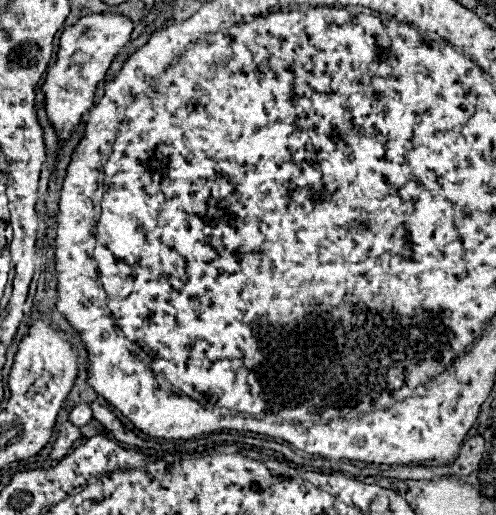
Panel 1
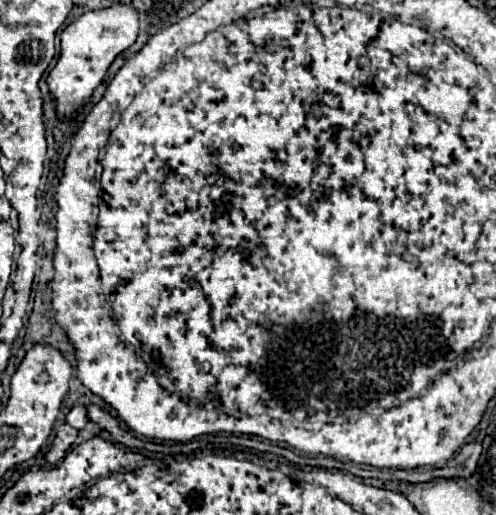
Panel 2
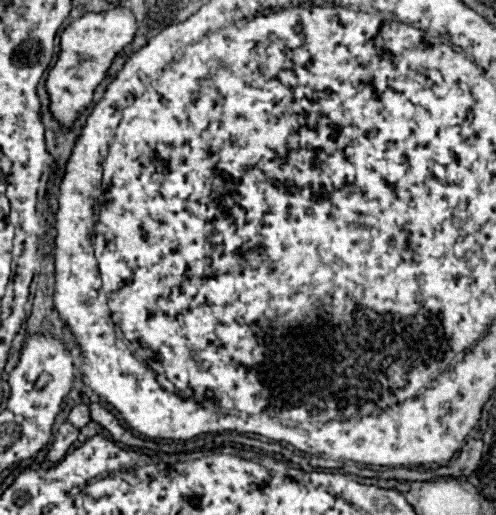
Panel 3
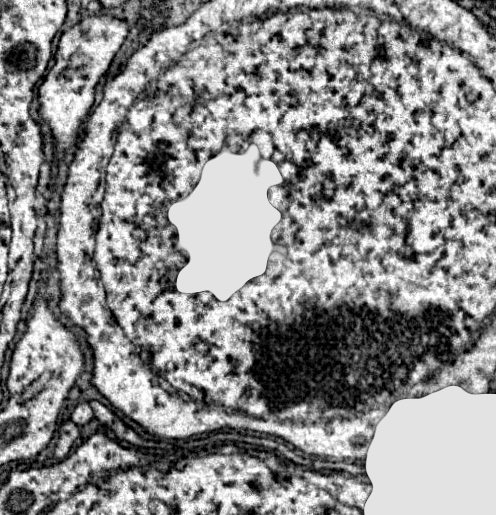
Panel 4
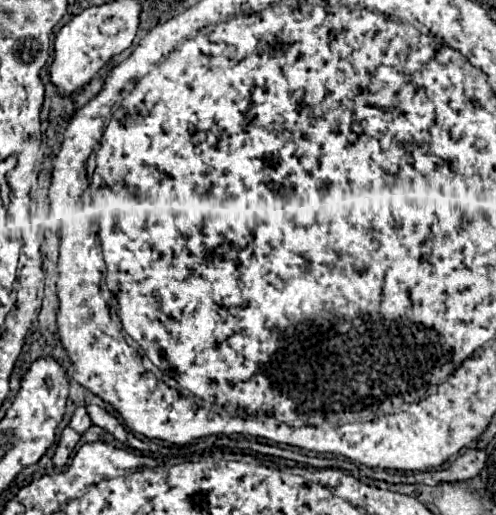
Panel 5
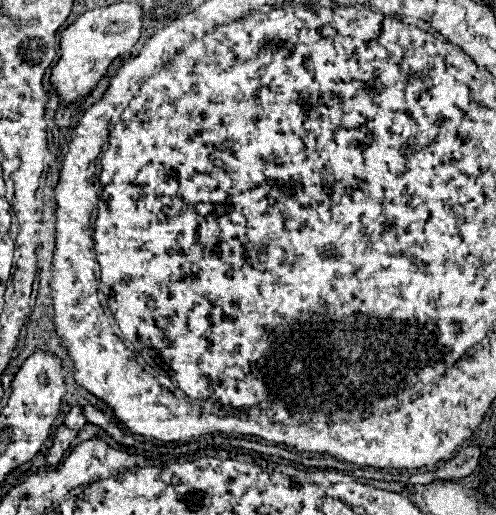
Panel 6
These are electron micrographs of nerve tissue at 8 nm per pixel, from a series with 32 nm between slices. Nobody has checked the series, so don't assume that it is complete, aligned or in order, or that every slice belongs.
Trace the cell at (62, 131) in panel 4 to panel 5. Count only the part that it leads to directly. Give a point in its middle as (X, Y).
(92, 38)

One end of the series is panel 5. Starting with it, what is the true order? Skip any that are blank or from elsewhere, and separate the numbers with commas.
5, 6, 2, 3, 1, 4

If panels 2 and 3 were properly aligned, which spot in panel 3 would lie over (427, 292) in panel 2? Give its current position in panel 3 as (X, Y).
(427, 292)

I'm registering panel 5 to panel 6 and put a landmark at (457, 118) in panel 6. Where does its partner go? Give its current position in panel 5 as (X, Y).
(451, 118)

